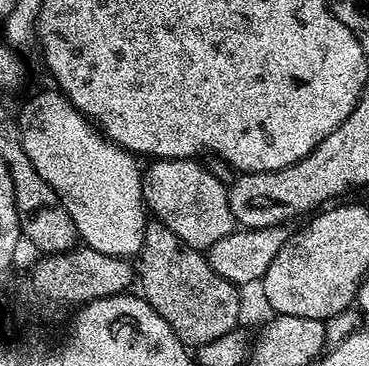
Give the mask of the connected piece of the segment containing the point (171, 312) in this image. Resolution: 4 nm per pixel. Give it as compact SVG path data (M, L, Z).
M147 222L142 249L136 259L136 275L140 283L142 279L142 298L164 317L164 321L168 321L178 340L191 348L216 341L216 337L224 337L224 333L239 326L238 318L242 315L239 288L220 277L203 252L185 244L162 223Z

